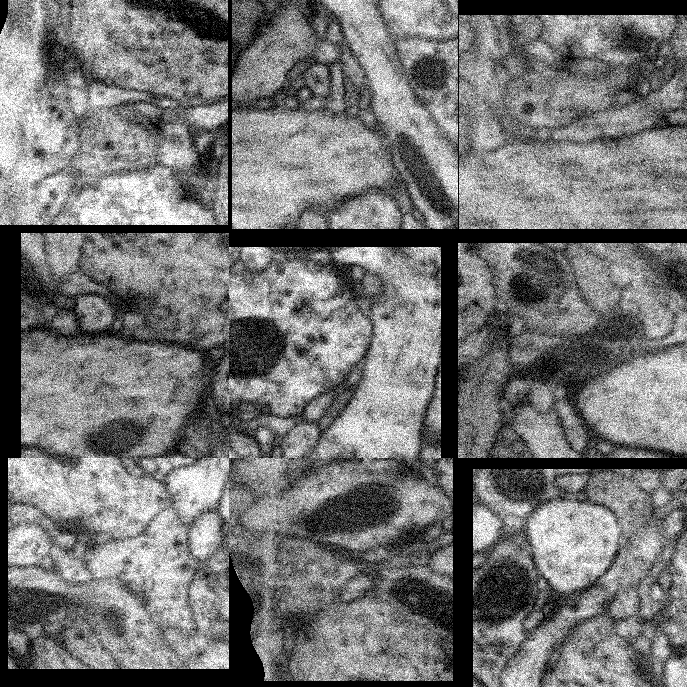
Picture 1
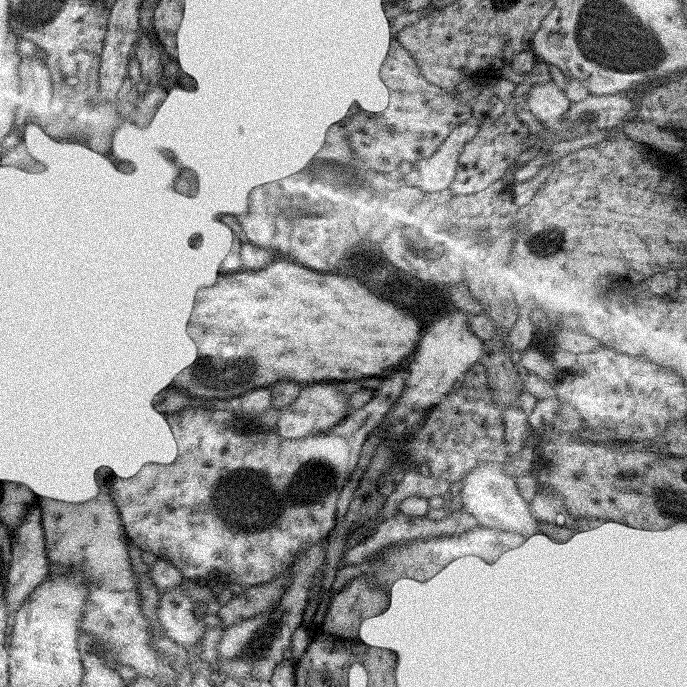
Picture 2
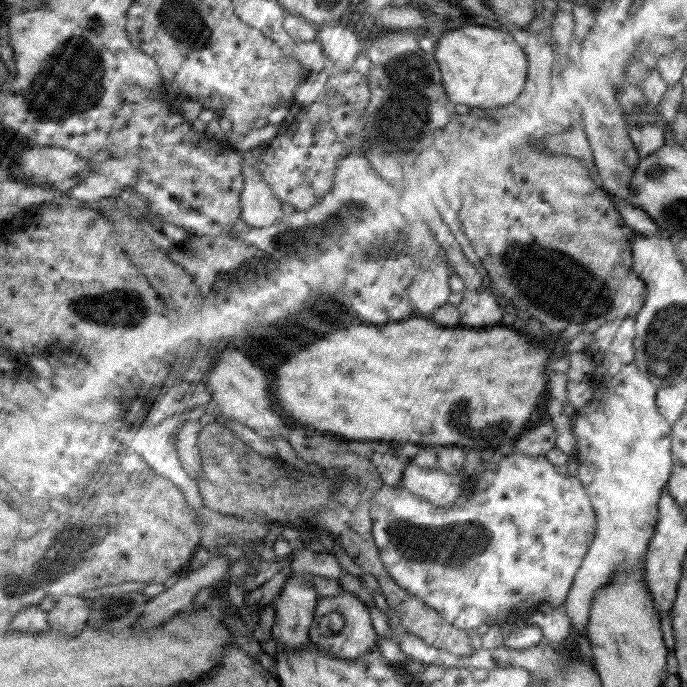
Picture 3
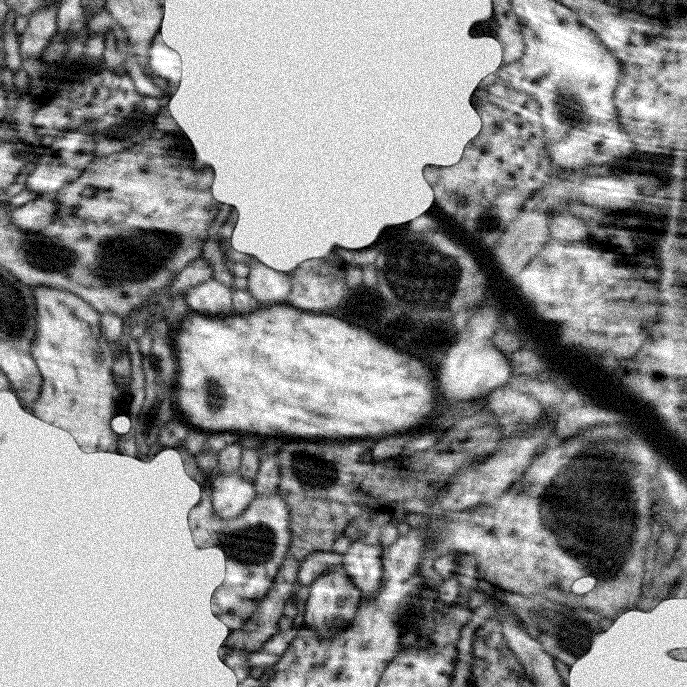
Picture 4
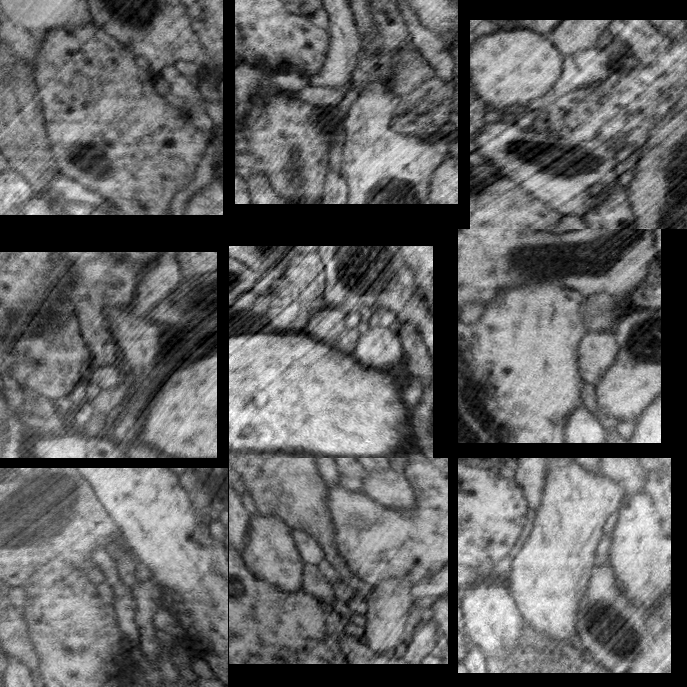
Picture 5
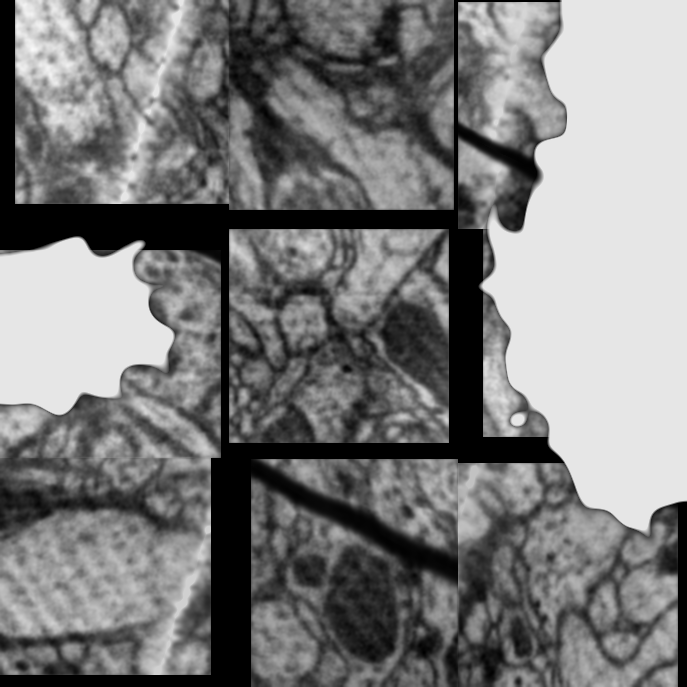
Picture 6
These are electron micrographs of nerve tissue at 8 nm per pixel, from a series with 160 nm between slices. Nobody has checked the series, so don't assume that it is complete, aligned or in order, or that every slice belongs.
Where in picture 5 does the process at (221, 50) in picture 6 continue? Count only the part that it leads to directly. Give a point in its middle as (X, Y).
(389, 610)

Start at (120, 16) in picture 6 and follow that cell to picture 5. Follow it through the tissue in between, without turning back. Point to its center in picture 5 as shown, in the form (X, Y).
(277, 558)

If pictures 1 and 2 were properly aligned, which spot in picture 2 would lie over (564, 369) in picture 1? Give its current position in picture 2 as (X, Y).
(413, 307)

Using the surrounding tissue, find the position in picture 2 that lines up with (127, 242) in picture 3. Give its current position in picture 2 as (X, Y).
(555, 189)

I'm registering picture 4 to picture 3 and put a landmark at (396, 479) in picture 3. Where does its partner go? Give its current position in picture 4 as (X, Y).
(276, 471)

